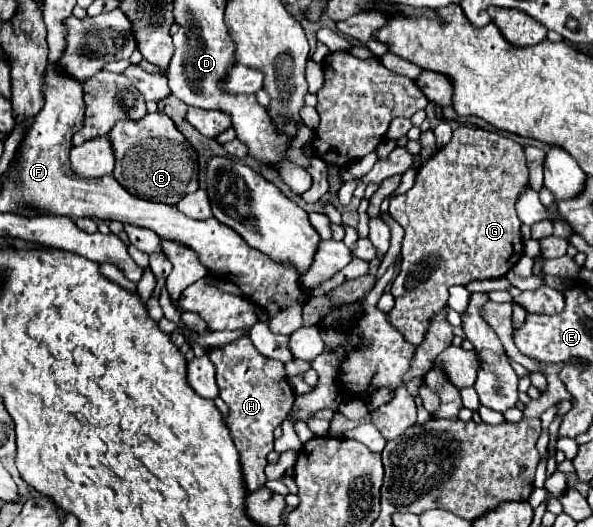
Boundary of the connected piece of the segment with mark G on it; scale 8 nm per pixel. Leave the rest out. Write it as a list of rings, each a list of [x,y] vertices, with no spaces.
[[[461,126],[453,132],[451,142],[419,168],[413,188],[389,200],[391,218],[405,228],[405,238],[401,248],[401,270],[391,284],[395,306],[387,316],[407,342],[416,346],[422,342],[431,316],[447,304],[453,284],[465,286],[473,280],[501,278],[523,256],[521,220],[515,212],[515,202],[527,186],[529,170],[523,146],[497,132]]]

